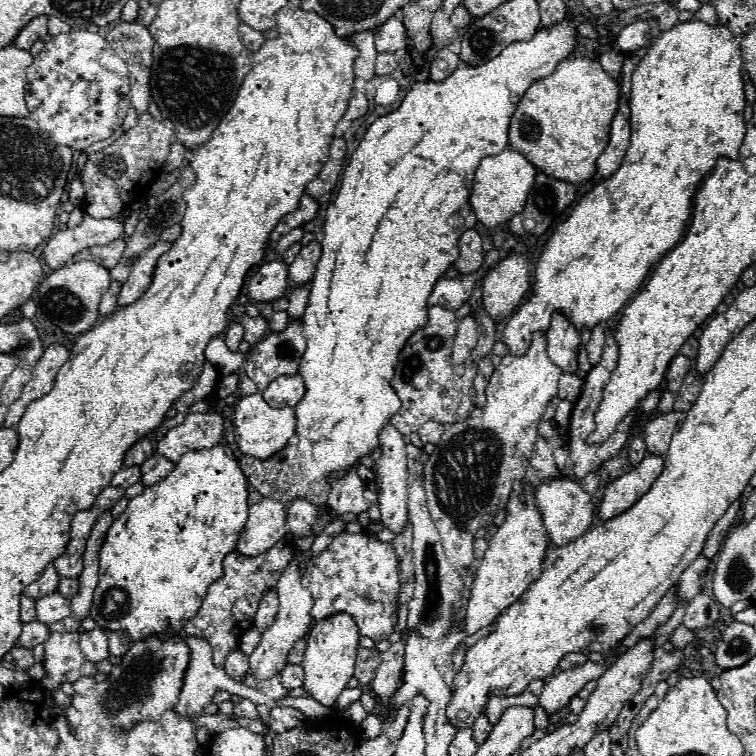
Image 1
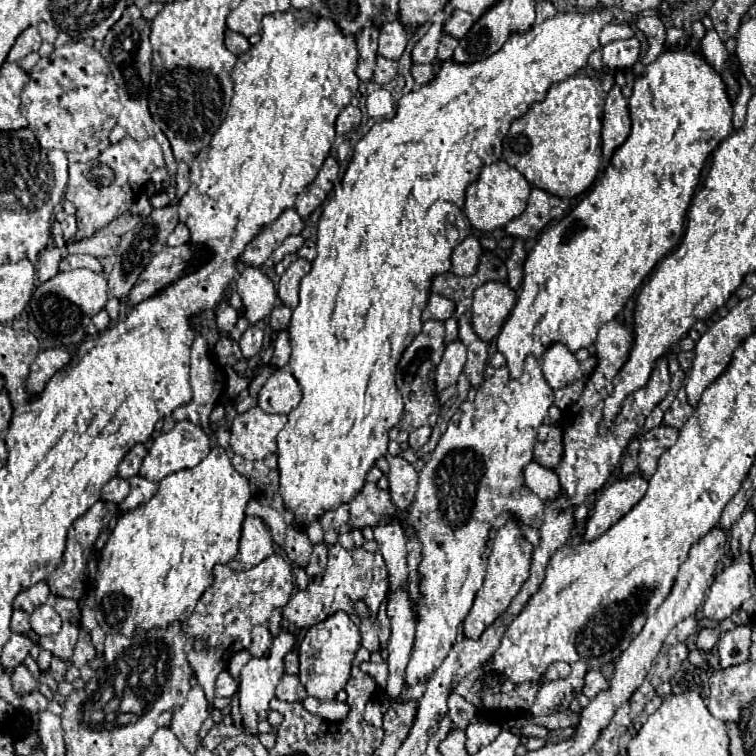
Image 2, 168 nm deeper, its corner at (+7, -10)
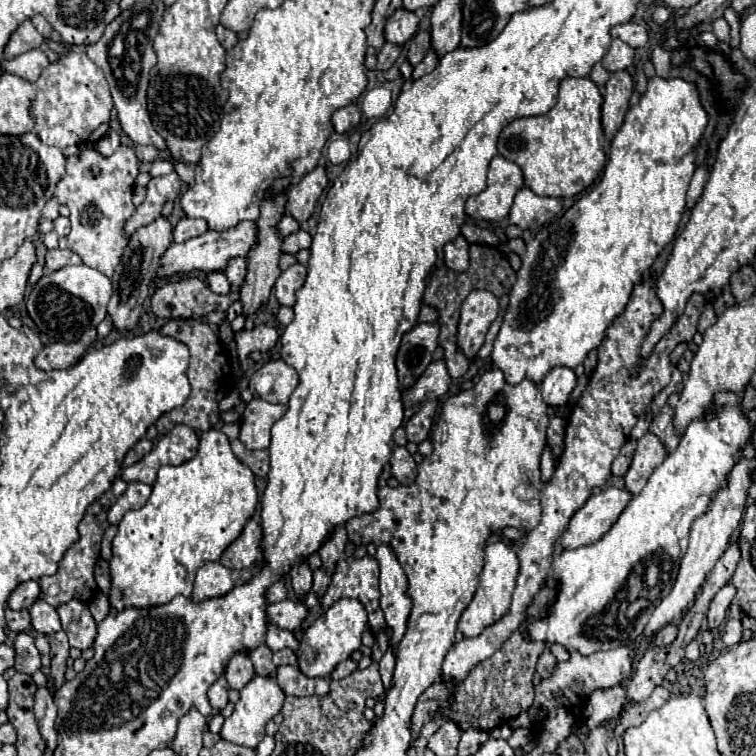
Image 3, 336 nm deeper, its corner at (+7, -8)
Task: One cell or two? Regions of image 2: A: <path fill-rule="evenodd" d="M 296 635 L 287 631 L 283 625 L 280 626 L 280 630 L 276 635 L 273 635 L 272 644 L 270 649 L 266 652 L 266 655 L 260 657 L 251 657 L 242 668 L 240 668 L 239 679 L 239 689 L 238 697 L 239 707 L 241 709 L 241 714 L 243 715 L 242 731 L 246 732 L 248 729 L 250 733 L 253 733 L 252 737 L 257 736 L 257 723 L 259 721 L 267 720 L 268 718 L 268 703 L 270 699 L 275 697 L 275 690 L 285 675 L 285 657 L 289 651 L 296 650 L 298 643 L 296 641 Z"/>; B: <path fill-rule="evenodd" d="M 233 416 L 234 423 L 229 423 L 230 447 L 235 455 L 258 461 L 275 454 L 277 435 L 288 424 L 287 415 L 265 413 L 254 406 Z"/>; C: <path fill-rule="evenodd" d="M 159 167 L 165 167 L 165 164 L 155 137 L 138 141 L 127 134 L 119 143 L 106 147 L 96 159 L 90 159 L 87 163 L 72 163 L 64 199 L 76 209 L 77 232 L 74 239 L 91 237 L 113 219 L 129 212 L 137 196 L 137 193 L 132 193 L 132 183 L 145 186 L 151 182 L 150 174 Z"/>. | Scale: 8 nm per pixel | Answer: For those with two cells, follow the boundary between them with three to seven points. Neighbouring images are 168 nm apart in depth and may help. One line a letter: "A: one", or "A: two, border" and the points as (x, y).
A: one
B: one
C: one

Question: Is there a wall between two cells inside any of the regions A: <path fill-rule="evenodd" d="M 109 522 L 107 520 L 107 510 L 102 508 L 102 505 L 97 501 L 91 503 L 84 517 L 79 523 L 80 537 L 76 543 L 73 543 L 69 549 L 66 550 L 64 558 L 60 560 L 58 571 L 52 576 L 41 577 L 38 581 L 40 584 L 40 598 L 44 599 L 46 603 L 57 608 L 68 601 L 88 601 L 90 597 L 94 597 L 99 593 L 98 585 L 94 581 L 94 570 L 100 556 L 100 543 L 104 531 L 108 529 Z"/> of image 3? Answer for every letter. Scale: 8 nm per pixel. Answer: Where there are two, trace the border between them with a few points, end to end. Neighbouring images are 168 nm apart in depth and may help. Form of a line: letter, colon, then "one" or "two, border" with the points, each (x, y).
A: one

